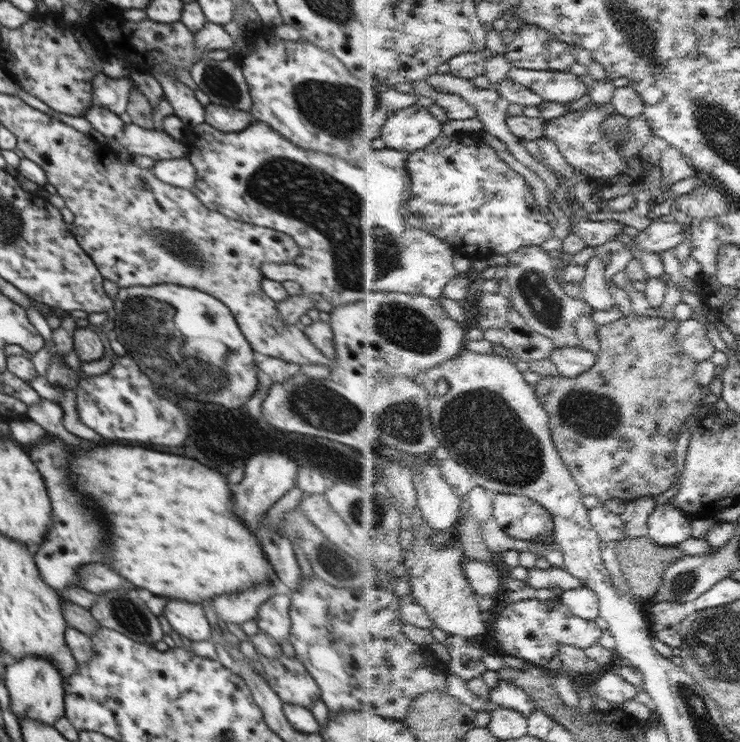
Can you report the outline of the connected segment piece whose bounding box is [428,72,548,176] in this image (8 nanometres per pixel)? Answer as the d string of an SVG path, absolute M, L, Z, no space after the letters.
M452 72L434 74L428 78L428 82L438 91L461 95L477 111L477 116L480 117L485 124L485 131L505 142L508 145L508 149L516 156L517 160L525 164L527 168L540 176L547 176L547 166L536 159L536 157L532 155L532 152L528 152L524 141L510 130L510 126L508 126L508 114L510 114L511 102L500 90L478 88L478 86L474 84L474 79L462 78Z

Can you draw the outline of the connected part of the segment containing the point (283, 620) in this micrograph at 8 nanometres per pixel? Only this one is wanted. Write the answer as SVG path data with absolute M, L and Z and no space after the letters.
M288 594L271 595L258 610L255 618L258 628L267 632L278 642L289 642L291 618L289 615L291 596Z

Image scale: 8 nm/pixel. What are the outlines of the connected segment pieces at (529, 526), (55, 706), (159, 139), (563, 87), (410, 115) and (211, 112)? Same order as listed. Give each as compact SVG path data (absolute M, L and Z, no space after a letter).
M498 493L494 501L495 517L520 540L538 542L542 535L554 539L555 518L539 500L527 494Z
M27 656L14 665L7 665L3 680L9 692L12 714L50 726L53 726L58 718L65 716L63 676L57 666L47 658Z
M132 123L125 126L117 139L132 156L144 155L155 160L188 158L189 147L181 140L168 136L165 131L145 130Z
M513 67L510 77L531 88L545 101L576 102L589 94L589 86L571 71L530 70Z
M410 102L408 108L399 110L389 118L382 138L384 138L390 148L413 153L432 145L434 141L444 135L444 130L445 123L436 118L432 110Z
M209 103L205 107L205 124L220 131L239 132L255 121L250 112Z

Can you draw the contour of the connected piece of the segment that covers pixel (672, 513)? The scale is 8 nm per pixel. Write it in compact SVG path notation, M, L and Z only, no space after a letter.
M674 501L658 505L650 517L649 535L667 547L677 547L694 534L694 517L682 510Z

